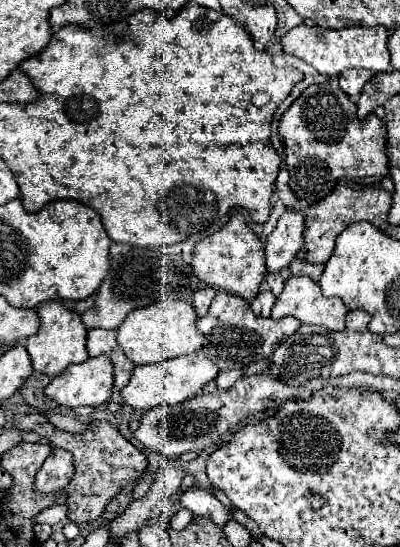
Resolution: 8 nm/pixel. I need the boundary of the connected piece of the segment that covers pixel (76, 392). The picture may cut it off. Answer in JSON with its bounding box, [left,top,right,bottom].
[45,356,113,408]

